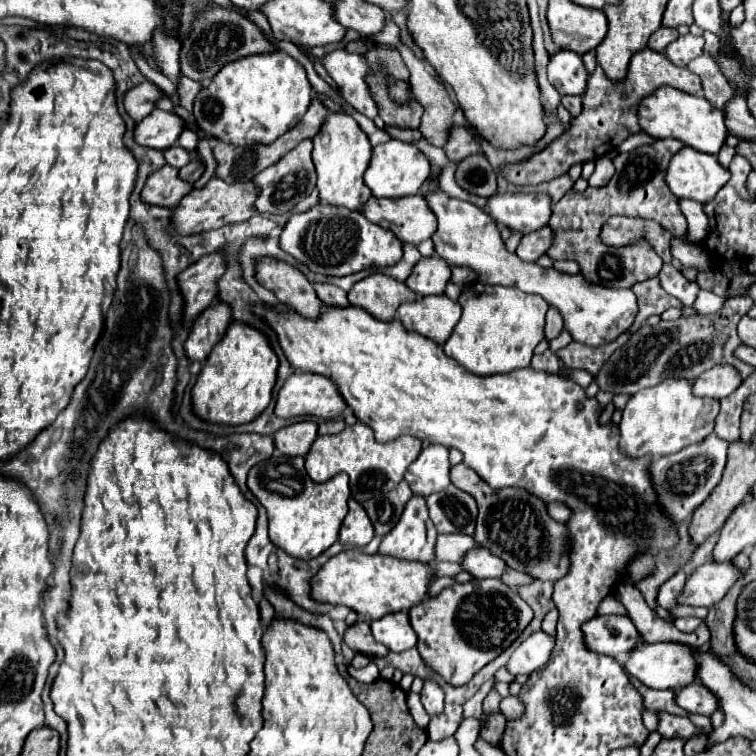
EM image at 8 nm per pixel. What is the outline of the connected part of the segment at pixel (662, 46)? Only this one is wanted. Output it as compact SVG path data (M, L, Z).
M661 27L659 31L655 31L655 33L651 35L651 39L649 39L649 47L651 47L653 51L663 53L663 51L667 49L667 45L673 43L677 37L679 37L677 29L665 29L665 27Z

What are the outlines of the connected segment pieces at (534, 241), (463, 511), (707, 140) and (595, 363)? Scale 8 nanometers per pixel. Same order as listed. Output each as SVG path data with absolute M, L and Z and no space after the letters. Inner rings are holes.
M543 227L529 235L523 235L515 253L521 261L537 261L541 255L547 253L549 243L553 243L553 231L549 231L549 227Z
M449 485L445 491L429 495L427 507L437 533L473 535L477 505L469 493L457 489L455 485Z
M661 87L649 99L641 101L639 111L639 123L641 129L657 139L673 137L683 141L683 145L689 145L697 151L717 155L727 139L727 127L725 127L725 111L713 107L703 95L689 95L681 93L673 87Z
M633 331L621 335L621 339L615 339L613 343L609 345L603 345L603 347L589 347L589 345L583 345L583 343L577 343L577 341L571 341L567 347L559 349L557 351L557 357L563 361L563 367L565 369L585 369L589 371L591 375L597 375L597 371L601 369L601 365L605 363L605 359L619 347L623 345L629 335Z

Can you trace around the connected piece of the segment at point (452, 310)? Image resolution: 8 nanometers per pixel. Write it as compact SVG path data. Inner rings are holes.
M433 295L403 303L397 317L409 331L425 335L427 339L443 345L461 317L461 305L451 301L447 295Z

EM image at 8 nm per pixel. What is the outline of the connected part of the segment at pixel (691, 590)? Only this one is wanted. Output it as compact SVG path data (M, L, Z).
M705 563L689 575L677 605L713 607L739 577L741 573L731 563Z

